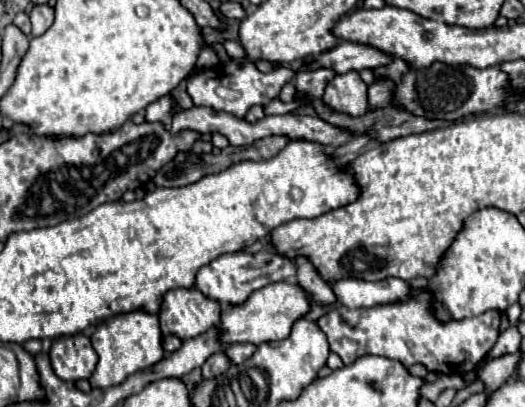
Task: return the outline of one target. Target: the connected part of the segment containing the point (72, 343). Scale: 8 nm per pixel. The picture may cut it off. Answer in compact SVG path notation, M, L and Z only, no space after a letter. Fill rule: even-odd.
M80 333L72 337L60 337L50 347L50 361L54 373L64 381L88 379L98 363L98 355L92 349L90 339Z

